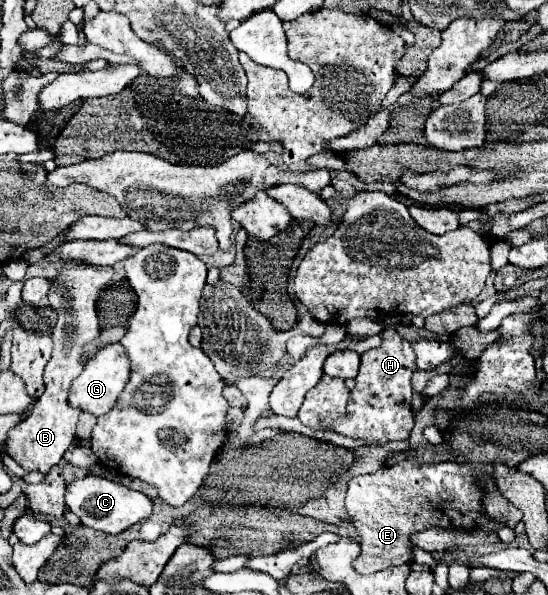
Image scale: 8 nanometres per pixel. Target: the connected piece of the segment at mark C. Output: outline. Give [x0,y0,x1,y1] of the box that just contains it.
[66,476,154,534]

